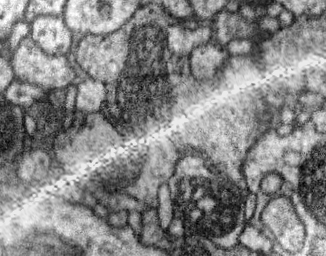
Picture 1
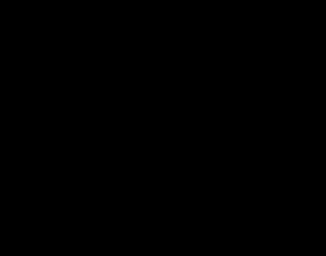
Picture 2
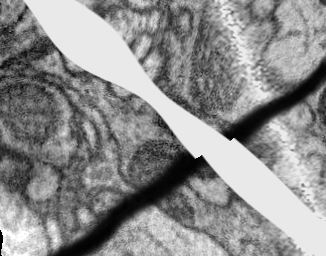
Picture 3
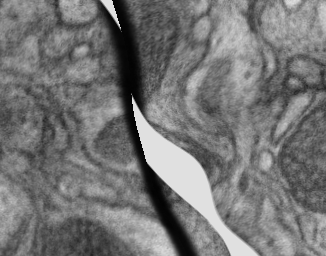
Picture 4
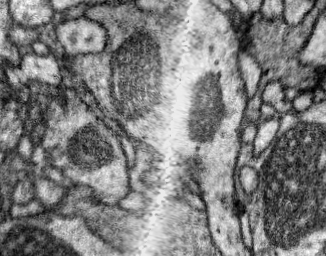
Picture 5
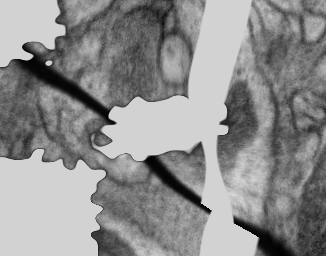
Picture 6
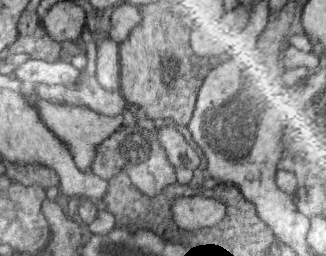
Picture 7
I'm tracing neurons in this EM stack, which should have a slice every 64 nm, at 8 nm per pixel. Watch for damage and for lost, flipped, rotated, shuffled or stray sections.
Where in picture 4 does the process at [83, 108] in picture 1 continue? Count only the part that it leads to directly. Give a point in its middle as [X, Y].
[87, 70]

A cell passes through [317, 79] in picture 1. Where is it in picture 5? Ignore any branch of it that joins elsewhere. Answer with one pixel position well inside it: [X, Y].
[274, 93]

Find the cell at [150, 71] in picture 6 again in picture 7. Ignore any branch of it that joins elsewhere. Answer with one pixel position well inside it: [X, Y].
[162, 72]

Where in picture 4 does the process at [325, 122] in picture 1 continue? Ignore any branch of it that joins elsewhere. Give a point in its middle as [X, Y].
[299, 101]

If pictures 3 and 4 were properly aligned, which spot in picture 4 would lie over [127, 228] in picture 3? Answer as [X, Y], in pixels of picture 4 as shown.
[126, 252]

